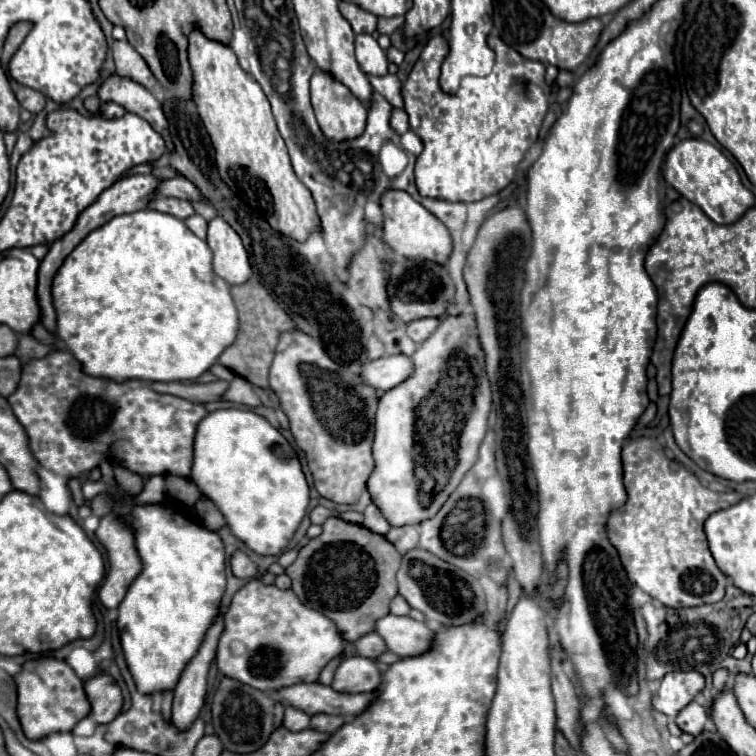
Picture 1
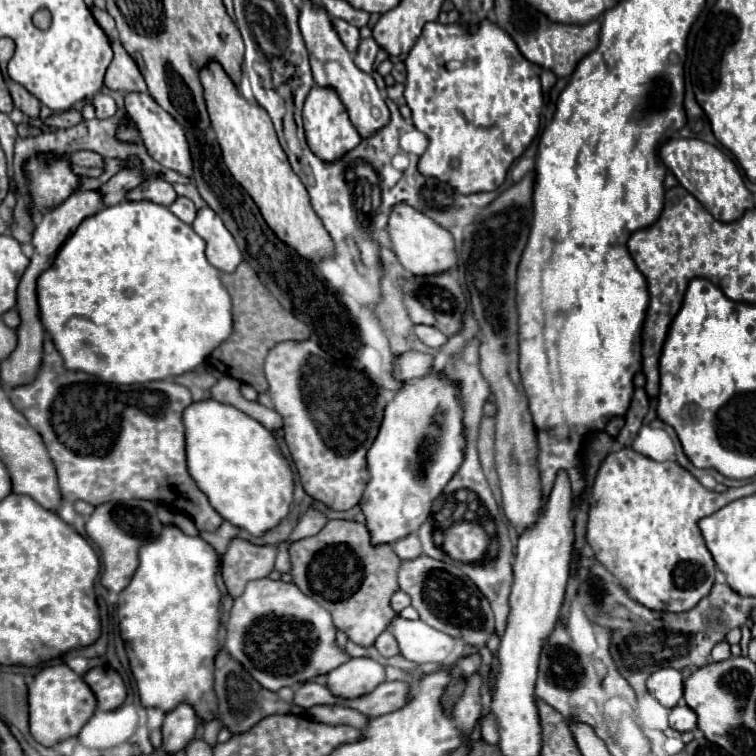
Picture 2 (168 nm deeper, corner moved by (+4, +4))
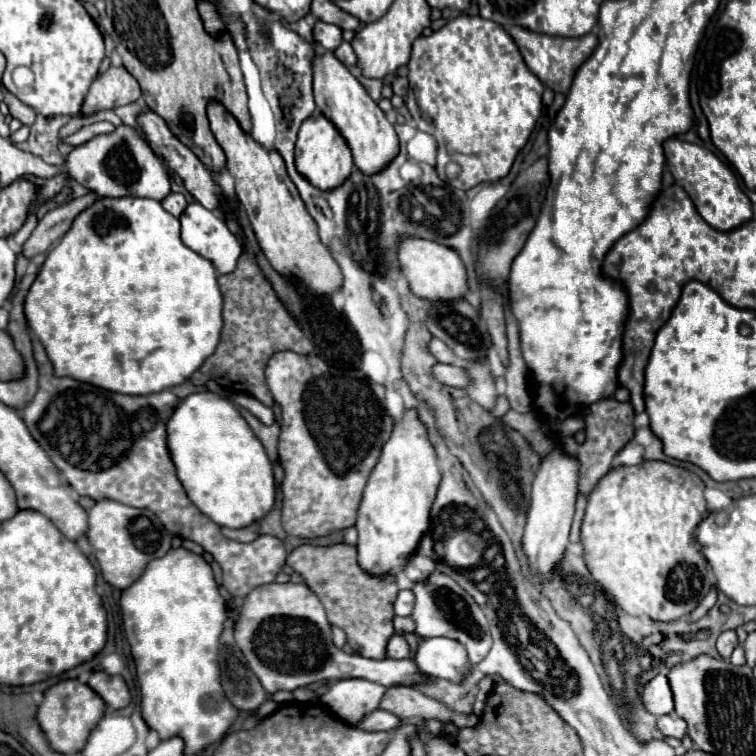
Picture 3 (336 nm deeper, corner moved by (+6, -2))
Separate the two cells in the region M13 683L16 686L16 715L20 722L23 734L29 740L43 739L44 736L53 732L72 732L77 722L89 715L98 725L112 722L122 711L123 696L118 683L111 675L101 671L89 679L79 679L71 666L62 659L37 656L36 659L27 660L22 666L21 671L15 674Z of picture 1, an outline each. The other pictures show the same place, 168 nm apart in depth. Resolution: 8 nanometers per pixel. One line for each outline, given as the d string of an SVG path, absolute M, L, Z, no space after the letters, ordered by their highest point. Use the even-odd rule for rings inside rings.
M44 655L37 656L36 659L27 660L21 666L21 671L12 678L16 686L17 719L20 722L23 734L29 740L43 739L44 736L53 732L72 732L77 722L90 714L91 705L89 705L84 692L84 680L79 679L73 668L62 659Z
M99 671L84 680L84 692L91 705L89 716L98 725L112 722L122 711L121 689L111 675Z

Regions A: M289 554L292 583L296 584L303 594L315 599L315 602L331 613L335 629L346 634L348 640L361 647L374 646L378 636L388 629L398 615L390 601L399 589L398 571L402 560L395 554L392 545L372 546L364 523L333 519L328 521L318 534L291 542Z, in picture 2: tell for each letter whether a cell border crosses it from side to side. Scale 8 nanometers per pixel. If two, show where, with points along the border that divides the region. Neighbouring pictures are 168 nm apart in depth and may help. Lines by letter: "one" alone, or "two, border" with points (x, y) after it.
A: one

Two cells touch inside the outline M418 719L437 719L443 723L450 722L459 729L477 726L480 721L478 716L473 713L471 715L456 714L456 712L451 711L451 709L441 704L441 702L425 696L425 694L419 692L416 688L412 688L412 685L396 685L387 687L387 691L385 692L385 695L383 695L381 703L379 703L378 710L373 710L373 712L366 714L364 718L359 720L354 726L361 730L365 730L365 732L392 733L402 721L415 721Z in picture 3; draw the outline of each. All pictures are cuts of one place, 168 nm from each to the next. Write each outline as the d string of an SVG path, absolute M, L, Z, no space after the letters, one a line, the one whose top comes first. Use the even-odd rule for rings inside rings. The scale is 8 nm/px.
M396 685L387 687L378 709L386 710L398 716L401 721L418 719L437 719L443 723L452 723L457 728L467 728L479 725L480 719L475 714L456 714L445 705L410 686Z
M373 710L369 714L366 714L362 720L359 720L355 727L365 730L365 732L390 732L397 728L397 725L401 723L401 719L398 716L386 712L386 710Z

